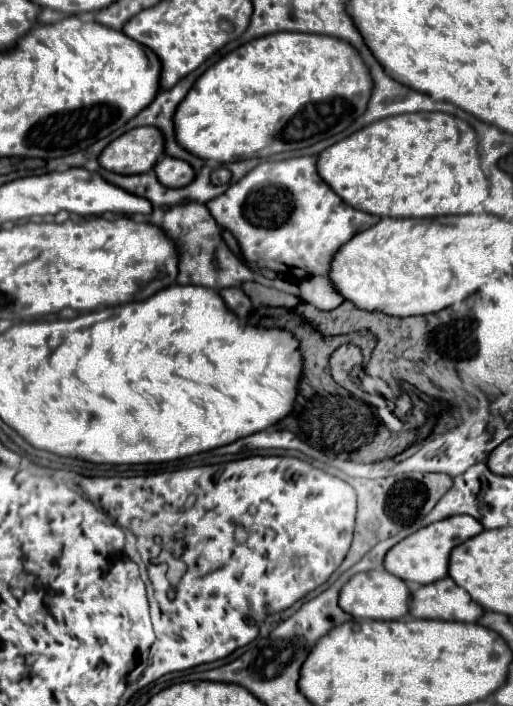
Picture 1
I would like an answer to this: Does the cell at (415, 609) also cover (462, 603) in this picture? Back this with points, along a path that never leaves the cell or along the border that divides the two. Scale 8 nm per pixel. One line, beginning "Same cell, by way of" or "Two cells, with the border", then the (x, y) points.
Same cell, by way of (438, 607)

